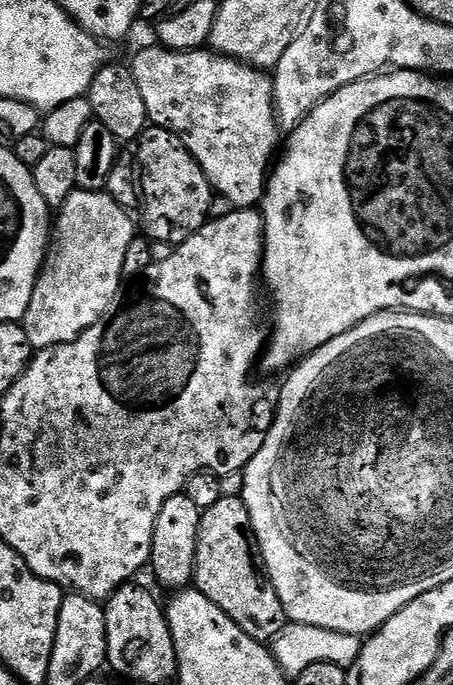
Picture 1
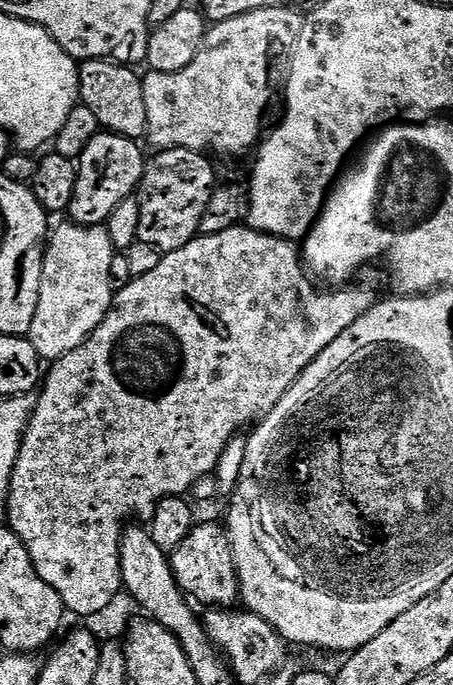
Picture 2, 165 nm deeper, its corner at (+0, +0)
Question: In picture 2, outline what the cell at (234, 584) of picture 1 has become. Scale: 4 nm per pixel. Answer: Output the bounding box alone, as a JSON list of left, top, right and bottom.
[170,523,241,606]

